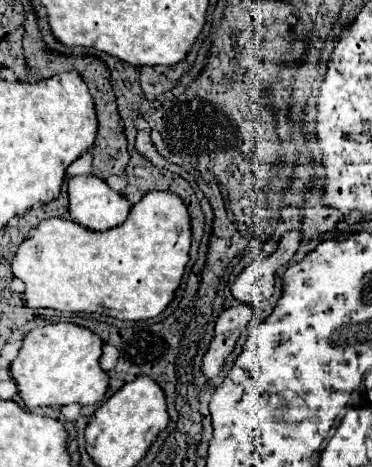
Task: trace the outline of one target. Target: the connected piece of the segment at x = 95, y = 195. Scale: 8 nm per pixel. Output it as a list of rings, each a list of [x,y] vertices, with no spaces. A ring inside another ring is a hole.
[[[80,175],[68,181],[68,197],[70,197],[70,217],[72,221],[92,229],[92,231],[106,231],[112,227],[122,225],[124,219],[130,217],[132,203],[122,195],[108,187],[108,183],[96,175]]]

